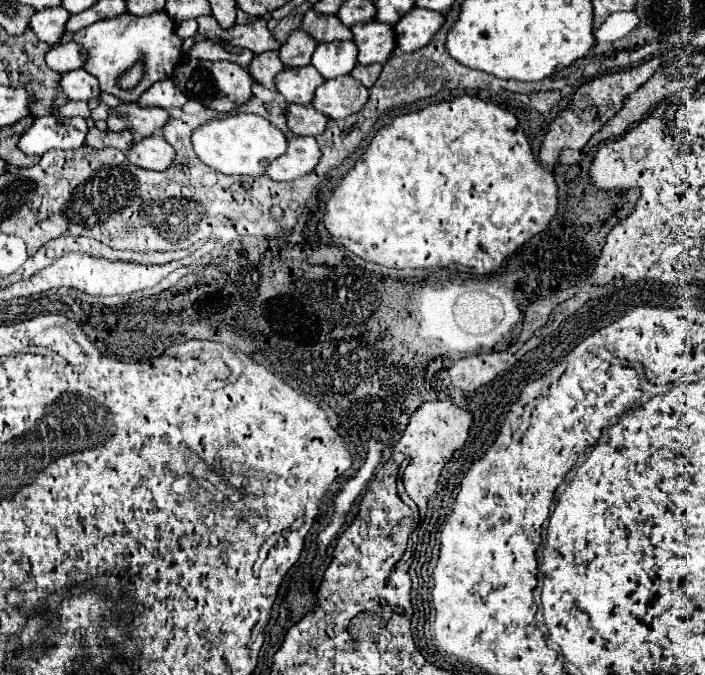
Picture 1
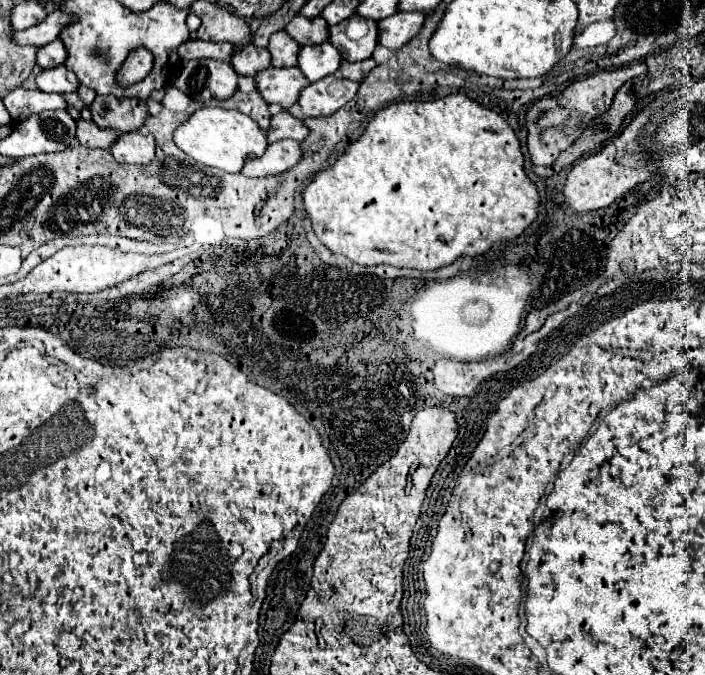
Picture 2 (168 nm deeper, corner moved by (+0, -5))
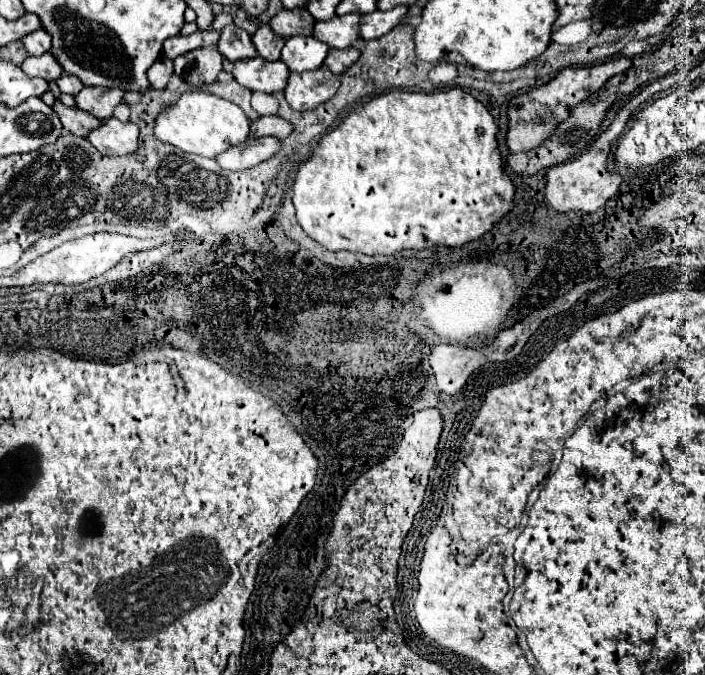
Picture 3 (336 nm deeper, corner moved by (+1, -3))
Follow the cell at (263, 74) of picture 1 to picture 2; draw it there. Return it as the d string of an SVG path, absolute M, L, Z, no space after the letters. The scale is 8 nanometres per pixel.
M246 45L242 49L236 49L230 63L238 75L256 77L260 71L270 67L270 55L268 55L268 49L260 49L256 45L250 45L250 47Z

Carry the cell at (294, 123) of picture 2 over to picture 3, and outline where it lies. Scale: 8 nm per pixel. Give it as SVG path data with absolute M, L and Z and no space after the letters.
M271 115L271 117L259 117L257 121L251 121L251 137L263 137L263 135L273 135L279 139L285 139L291 133L289 121Z

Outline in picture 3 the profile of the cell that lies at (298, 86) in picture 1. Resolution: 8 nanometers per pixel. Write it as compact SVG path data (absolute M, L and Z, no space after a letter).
M257 55L253 59L235 61L231 75L239 85L251 91L275 93L285 89L289 69L283 65L283 61L263 61L263 57Z

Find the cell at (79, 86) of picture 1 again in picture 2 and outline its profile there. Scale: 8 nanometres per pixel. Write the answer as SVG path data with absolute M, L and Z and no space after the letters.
M54 67L54 69L44 69L38 77L36 83L42 91L48 93L76 93L80 87L80 81L76 79L76 75L72 71L68 71L66 67Z

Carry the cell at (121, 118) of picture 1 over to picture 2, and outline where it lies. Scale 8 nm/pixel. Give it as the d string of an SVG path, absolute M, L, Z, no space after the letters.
M98 95L90 105L92 119L102 129L116 129L118 133L130 133L144 127L148 107L140 99L114 101L112 95Z

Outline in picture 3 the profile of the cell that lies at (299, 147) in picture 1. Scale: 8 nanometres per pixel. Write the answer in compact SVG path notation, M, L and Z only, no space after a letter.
M257 137L243 141L243 145L235 145L235 149L227 149L227 153L219 153L215 161L221 165L221 169L241 171L259 165L277 151L279 151L277 137Z

